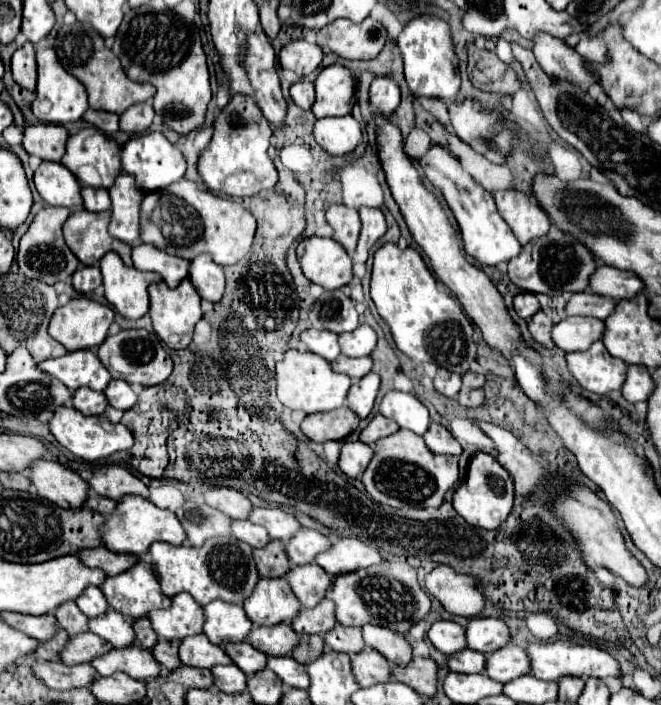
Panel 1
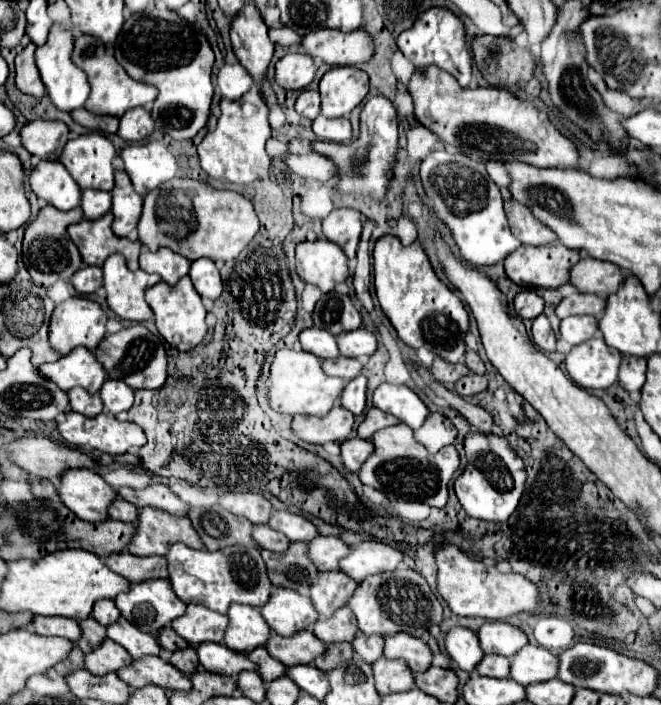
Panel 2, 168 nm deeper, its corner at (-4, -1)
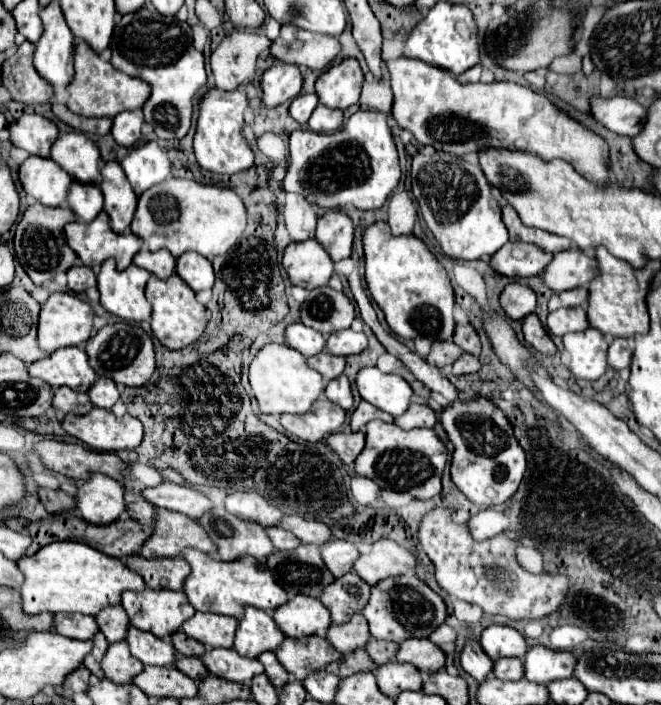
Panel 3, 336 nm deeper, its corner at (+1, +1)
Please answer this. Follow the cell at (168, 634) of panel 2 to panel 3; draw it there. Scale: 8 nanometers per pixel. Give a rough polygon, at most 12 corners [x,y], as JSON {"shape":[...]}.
{"shape":[[185,632],[171,636],[183,656],[203,656],[205,646]]}

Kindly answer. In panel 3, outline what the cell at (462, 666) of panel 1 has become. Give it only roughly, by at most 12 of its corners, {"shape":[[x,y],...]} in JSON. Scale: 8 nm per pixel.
{"shape":[[521,658],[495,660],[493,674],[499,680],[521,680]]}

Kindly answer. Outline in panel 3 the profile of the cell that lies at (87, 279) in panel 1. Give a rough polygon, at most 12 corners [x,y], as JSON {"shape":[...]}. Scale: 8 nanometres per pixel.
{"shape":[[73,266],[67,272],[71,292],[95,286],[95,272],[89,266]]}

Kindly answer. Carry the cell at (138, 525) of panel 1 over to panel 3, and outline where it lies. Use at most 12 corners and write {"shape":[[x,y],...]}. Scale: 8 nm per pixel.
{"shape":[[157,510],[145,558],[173,558],[185,548],[215,554],[201,524],[181,512]]}

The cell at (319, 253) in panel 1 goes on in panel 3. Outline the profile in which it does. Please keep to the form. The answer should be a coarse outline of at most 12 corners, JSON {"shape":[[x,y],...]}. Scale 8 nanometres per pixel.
{"shape":[[315,240],[291,242],[283,268],[293,286],[313,290],[333,274]]}

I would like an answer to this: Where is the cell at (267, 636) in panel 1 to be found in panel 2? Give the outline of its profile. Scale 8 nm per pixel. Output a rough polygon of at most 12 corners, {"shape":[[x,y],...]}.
{"shape":[[312,632],[272,634],[264,644],[286,666],[310,664],[326,652]]}

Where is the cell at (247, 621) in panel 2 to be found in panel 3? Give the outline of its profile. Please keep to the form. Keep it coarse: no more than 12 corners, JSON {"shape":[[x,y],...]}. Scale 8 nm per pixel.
{"shape":[[245,608],[235,650],[245,658],[275,652],[285,634],[273,616]]}

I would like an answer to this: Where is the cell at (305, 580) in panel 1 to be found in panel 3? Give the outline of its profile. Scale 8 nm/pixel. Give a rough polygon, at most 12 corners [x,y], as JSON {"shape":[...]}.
{"shape":[[351,572],[327,586],[319,600],[333,624],[367,606],[371,586]]}

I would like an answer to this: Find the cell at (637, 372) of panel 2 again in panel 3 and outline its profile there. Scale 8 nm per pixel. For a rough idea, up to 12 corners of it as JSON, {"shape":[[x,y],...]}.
{"shape":[[613,338],[607,350],[611,368],[631,366],[633,348],[627,338]]}

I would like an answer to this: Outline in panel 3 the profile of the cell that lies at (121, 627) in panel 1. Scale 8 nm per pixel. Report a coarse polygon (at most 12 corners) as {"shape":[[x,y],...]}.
{"shape":[[129,628],[131,654],[149,666],[175,662],[171,642]]}

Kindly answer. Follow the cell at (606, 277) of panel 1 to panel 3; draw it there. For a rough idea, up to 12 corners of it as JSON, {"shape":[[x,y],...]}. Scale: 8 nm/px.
{"shape":[[569,248],[553,256],[541,280],[553,292],[587,286],[595,258]]}

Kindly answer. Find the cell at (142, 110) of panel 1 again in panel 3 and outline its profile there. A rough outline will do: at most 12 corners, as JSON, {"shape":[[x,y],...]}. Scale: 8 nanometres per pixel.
{"shape":[[137,112],[113,118],[111,134],[119,146],[133,146],[141,136]]}

